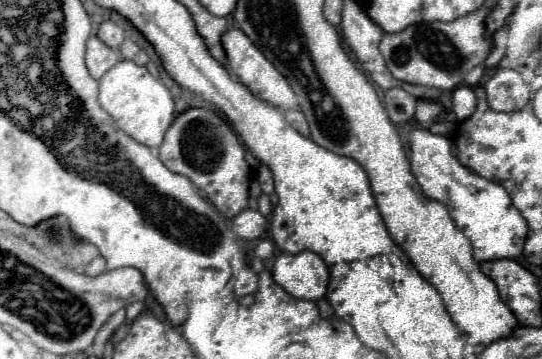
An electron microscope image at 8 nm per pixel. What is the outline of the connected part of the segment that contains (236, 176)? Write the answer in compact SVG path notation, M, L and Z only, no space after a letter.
M189 109L181 113L165 133L159 157L167 169L191 179L191 183L207 195L223 217L235 219L239 211L247 209L251 169L245 161L245 147L227 121L223 121L215 111Z

